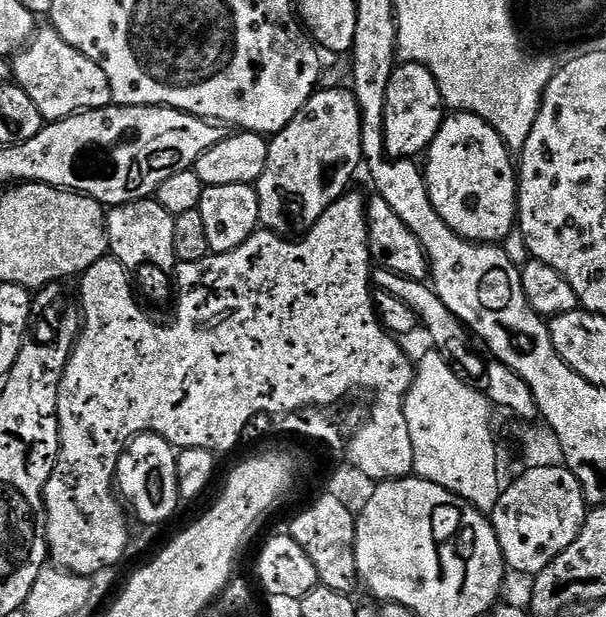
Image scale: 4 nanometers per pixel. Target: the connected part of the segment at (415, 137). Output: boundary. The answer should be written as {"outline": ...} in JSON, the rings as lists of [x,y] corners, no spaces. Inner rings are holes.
{"outline":[[[404,61],[396,64],[393,75],[389,79],[389,91],[385,97],[385,147],[389,157],[406,157],[415,159],[426,154],[427,149],[433,143],[437,131],[443,126],[445,106],[441,87],[437,79],[423,65],[412,61]]]}

